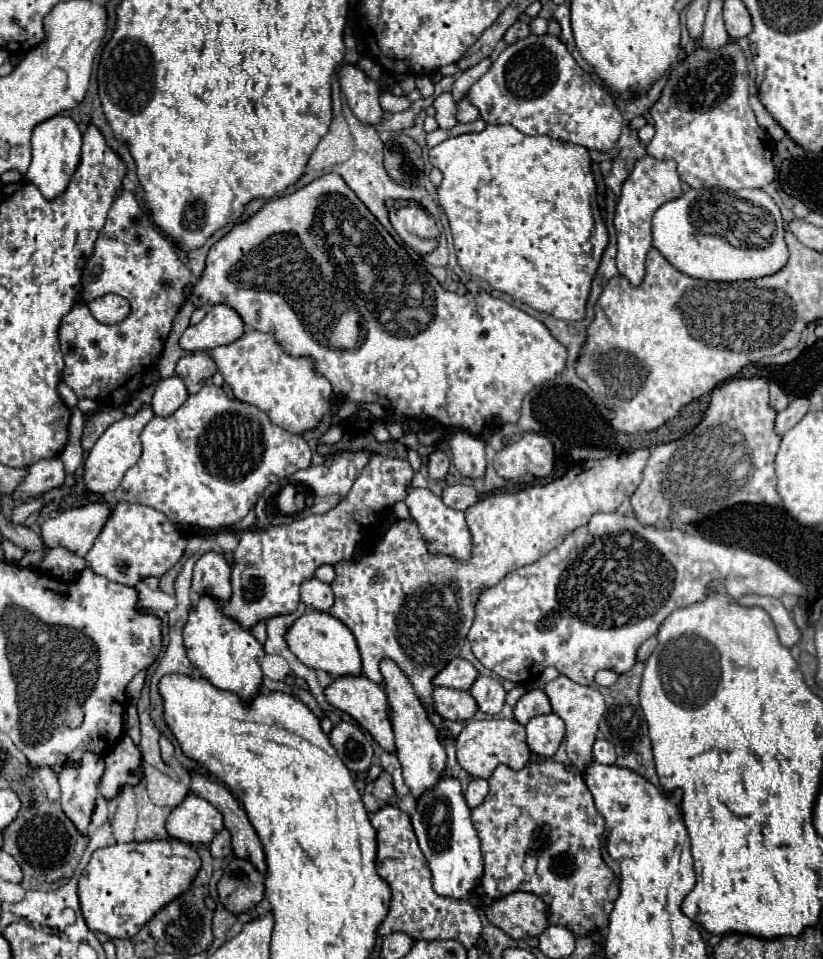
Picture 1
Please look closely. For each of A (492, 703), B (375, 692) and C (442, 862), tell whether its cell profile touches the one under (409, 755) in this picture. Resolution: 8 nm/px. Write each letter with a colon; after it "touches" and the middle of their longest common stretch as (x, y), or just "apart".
A: apart
B: touches (388, 716)
C: touches (433, 786)

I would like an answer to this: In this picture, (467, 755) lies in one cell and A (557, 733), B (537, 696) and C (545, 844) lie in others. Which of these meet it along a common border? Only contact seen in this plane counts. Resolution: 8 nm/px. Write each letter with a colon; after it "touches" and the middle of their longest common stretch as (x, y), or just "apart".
A: touches (526, 742)
B: touches (518, 722)
C: touches (510, 767)

